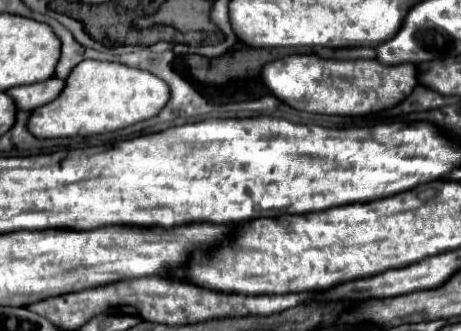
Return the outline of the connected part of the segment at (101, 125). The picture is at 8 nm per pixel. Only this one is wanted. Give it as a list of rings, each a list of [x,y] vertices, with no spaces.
[[[85,59],[67,77],[65,89],[59,97],[33,111],[29,119],[29,129],[41,139],[75,135],[87,137],[107,131],[119,131],[133,123],[155,117],[167,105],[169,99],[169,85],[149,71],[135,69],[123,63]]]

